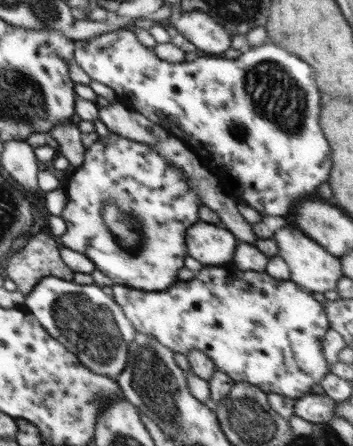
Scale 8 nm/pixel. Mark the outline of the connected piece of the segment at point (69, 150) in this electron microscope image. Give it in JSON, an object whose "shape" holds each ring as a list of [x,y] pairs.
{"shape":[[[70,120],[60,122],[58,126],[54,126],[48,132],[52,140],[60,145],[58,155],[64,156],[69,164],[75,168],[82,165],[85,153],[80,133],[78,125]]]}

